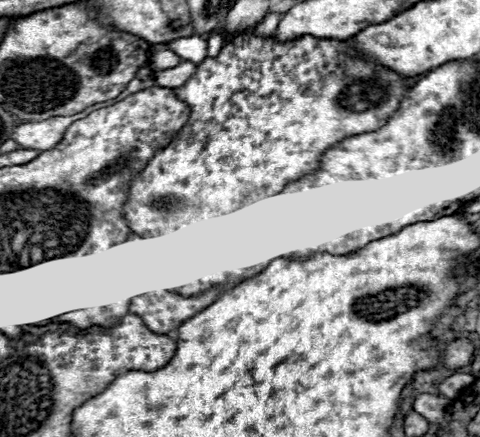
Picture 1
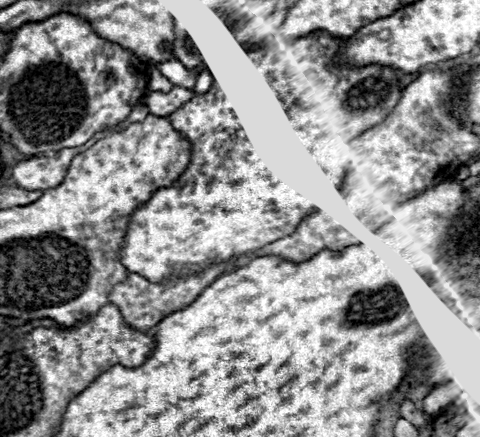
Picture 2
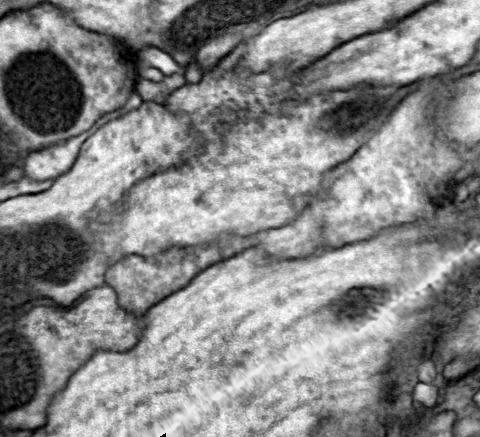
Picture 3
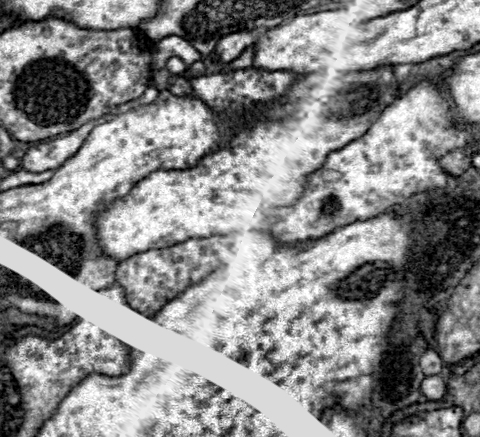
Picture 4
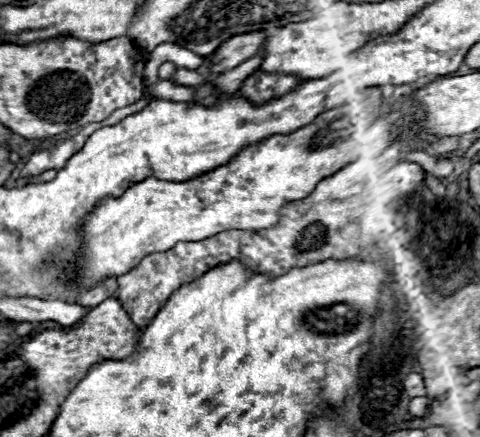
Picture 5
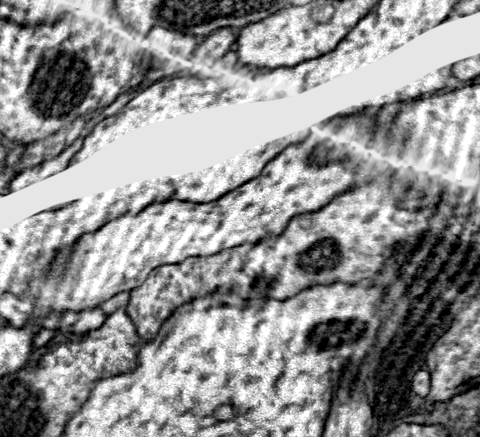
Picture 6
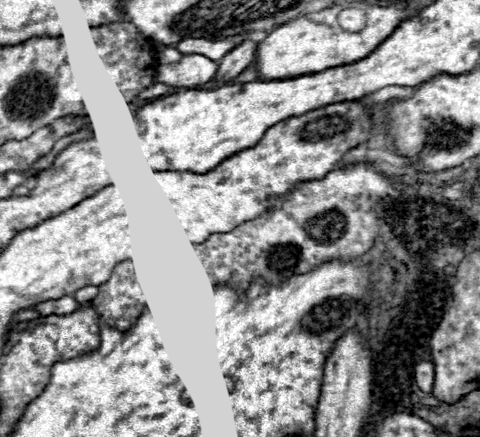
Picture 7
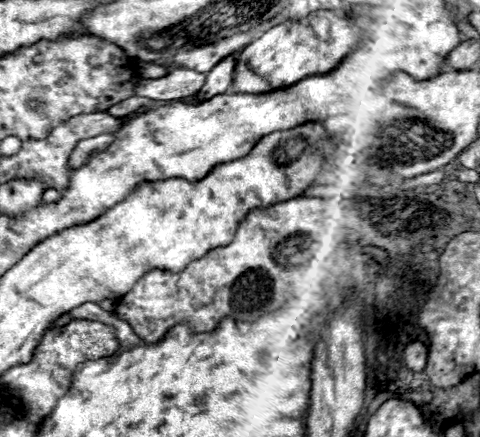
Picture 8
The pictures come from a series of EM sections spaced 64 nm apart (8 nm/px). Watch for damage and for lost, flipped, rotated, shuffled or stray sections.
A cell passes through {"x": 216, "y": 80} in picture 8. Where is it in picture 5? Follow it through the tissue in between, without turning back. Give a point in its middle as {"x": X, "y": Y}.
{"x": 241, "y": 48}

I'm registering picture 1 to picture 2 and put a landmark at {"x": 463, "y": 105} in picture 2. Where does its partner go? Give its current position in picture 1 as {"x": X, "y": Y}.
{"x": 466, "y": 114}

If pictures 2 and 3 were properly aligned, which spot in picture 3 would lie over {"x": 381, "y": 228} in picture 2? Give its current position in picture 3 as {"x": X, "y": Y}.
{"x": 373, "y": 235}

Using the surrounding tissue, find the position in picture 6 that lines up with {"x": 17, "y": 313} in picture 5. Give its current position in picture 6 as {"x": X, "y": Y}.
{"x": 29, "y": 323}

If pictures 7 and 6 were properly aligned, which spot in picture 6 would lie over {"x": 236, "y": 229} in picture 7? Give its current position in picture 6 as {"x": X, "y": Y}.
{"x": 218, "y": 251}

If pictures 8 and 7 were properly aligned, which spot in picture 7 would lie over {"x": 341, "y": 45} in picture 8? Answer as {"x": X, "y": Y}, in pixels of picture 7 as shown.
{"x": 371, "y": 34}

